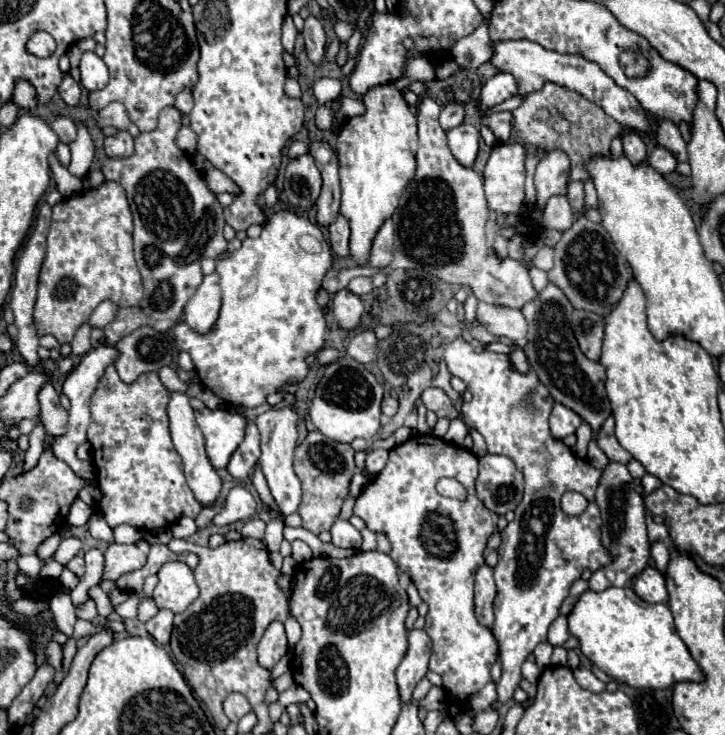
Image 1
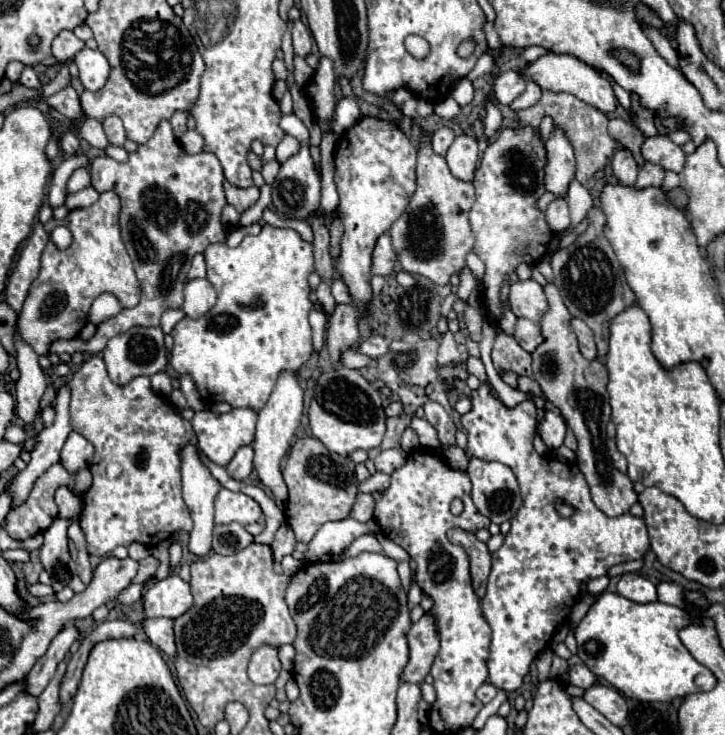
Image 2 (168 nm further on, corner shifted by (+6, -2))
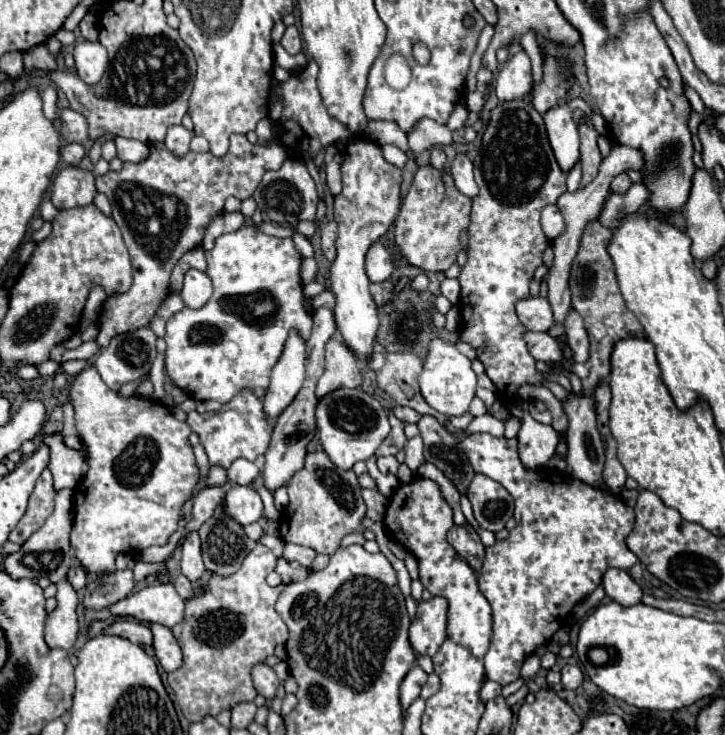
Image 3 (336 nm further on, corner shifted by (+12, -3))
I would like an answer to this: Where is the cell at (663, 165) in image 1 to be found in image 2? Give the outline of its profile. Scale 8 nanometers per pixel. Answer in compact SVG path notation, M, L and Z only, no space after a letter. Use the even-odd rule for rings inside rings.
M646 163L640 173L638 173L638 181L636 181L636 189L644 189L644 187L660 187L664 179L664 169L658 169L658 165L650 165Z

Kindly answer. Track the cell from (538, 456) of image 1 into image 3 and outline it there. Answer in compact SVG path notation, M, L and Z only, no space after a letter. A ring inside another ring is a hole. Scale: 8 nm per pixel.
M470 434L470 436L466 436L466 438L460 440L460 448L466 452L466 456L468 456L468 460L470 460L474 472L482 472L482 474L494 478L496 482L500 482L500 484L514 496L514 502L516 502L516 510L514 510L516 528L510 530L508 540L496 540L494 546L486 548L486 558L484 558L484 568L482 568L484 572L478 574L480 592L484 594L484 598L486 598L486 600L490 602L490 606L492 606L492 632L494 632L494 634L492 634L490 650L488 650L486 656L484 656L486 678L498 682L500 686L506 686L506 684L518 680L518 676L520 676L520 666L522 666L524 658L530 656L530 654L534 654L538 646L544 646L544 644L548 644L548 642L554 638L554 634L566 624L566 620L568 620L572 608L574 608L580 600L584 600L586 596L590 596L590 594L594 592L594 588L602 582L602 576L604 576L604 572L606 572L608 568L630 570L630 568L638 562L636 554L632 554L632 550L628 550L628 546L626 546L626 538L628 538L628 534L632 532L636 518L634 518L634 510L632 510L630 506L626 506L626 504L622 502L622 498L618 498L618 496L604 494L604 492L600 492L600 490L596 490L596 488L592 488L592 486L588 486L588 484L584 484L584 482L580 482L580 480L576 480L576 478L570 478L570 476L566 476L566 474L562 476L562 474L558 474L556 470L550 470L550 468L548 468L548 470L540 470L540 472L528 470L528 468L520 462L520 456L518 456L518 440L516 440L516 438L496 438L496 436L490 436L490 434Z

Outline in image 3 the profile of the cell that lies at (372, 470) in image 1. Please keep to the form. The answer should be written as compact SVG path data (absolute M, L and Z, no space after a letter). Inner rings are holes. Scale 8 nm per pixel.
M380 456L380 458L378 458L378 468L380 468L380 472L396 474L398 468L400 468L400 462L398 462L394 456Z

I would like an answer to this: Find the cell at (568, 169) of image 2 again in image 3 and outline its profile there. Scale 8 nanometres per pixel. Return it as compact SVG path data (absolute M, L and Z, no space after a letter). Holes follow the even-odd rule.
M568 102L564 106L550 108L544 114L548 140L556 154L556 162L564 174L572 170L572 166L578 162L578 156L580 156L578 128L576 128L576 122L572 116L574 108L576 108L576 102Z

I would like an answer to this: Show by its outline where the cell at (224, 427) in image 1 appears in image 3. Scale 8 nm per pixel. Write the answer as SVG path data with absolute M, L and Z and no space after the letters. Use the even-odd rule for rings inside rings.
M252 390L238 392L218 412L208 412L208 414L190 412L186 422L192 428L192 432L200 436L200 444L204 446L210 464L220 468L228 468L236 458L254 460L256 456L264 454L272 434L272 424L266 422L262 412L262 402L252 394Z

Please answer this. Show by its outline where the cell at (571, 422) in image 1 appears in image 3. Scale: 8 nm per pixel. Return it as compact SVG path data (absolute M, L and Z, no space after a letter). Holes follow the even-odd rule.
M522 402L516 404L512 412L522 418L522 428L518 432L518 452L522 464L532 470L546 468L558 446L558 432L552 426L536 422Z

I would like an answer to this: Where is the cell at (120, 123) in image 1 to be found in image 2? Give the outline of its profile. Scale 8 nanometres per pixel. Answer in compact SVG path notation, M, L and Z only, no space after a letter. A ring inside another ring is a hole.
M106 117L102 125L104 125L104 131L106 131L106 137L108 137L110 145L122 147L124 141L126 141L126 133L124 133L122 121L118 117Z

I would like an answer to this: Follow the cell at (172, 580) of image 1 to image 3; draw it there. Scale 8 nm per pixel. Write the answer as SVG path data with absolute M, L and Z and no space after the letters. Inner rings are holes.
M170 582L150 584L140 592L134 592L128 598L112 604L108 610L140 622L158 622L172 628L184 618L184 600Z

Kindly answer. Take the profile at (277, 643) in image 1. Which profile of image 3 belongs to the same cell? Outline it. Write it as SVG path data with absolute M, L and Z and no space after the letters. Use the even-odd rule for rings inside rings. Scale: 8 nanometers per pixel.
M260 662L252 668L252 682L254 682L254 688L258 690L258 694L262 694L264 698L274 698L276 688L280 686L276 672L264 662Z

